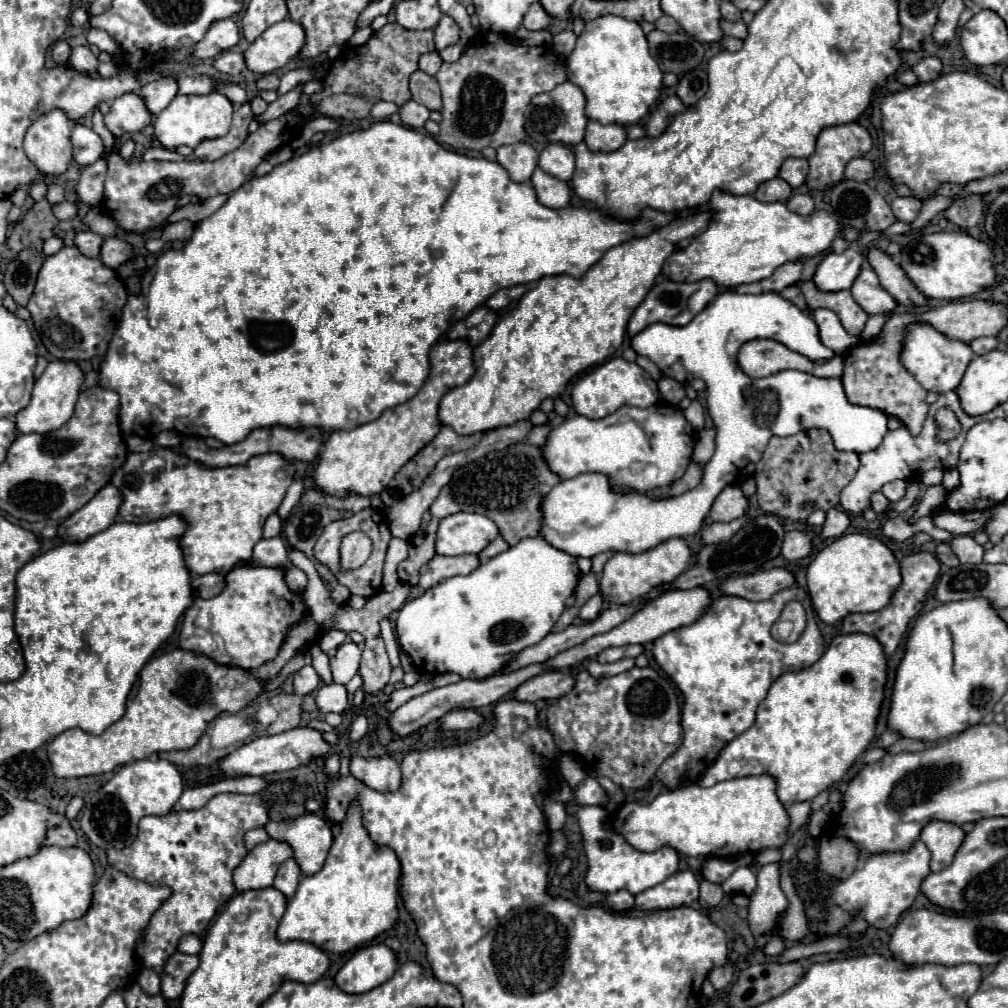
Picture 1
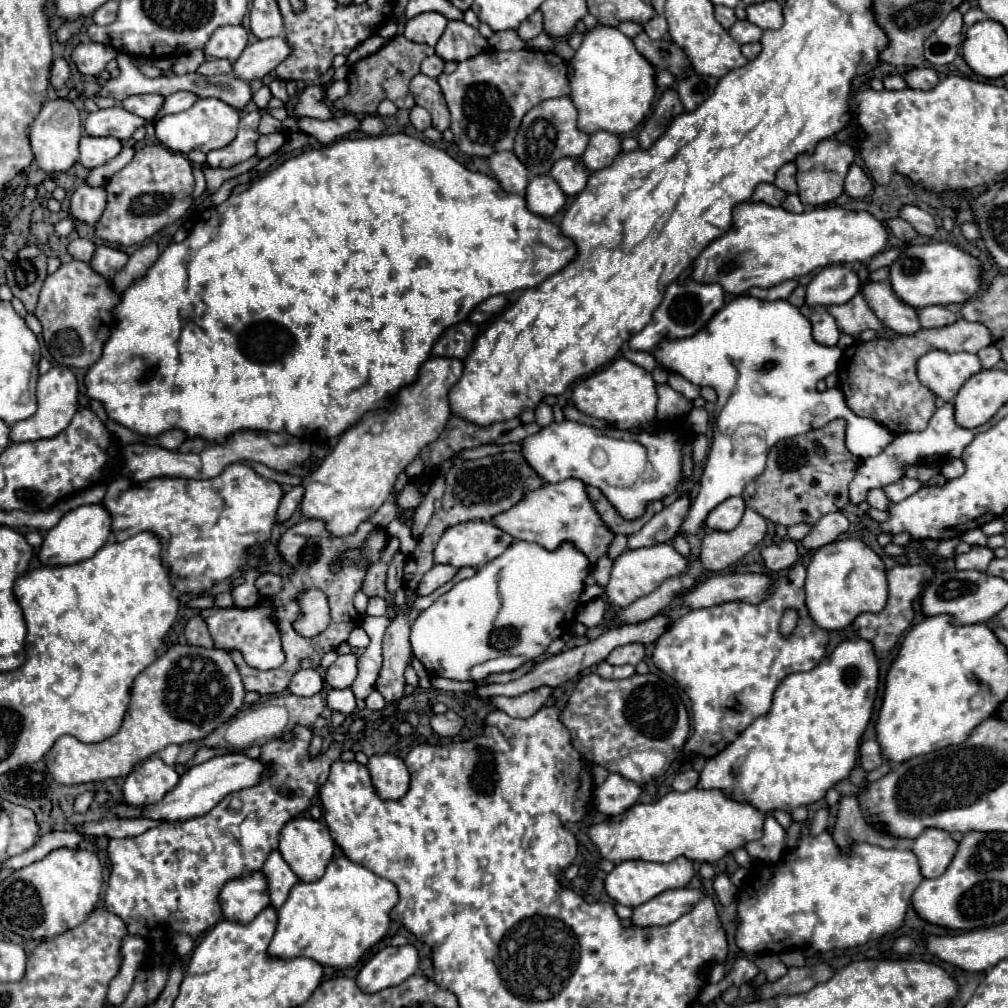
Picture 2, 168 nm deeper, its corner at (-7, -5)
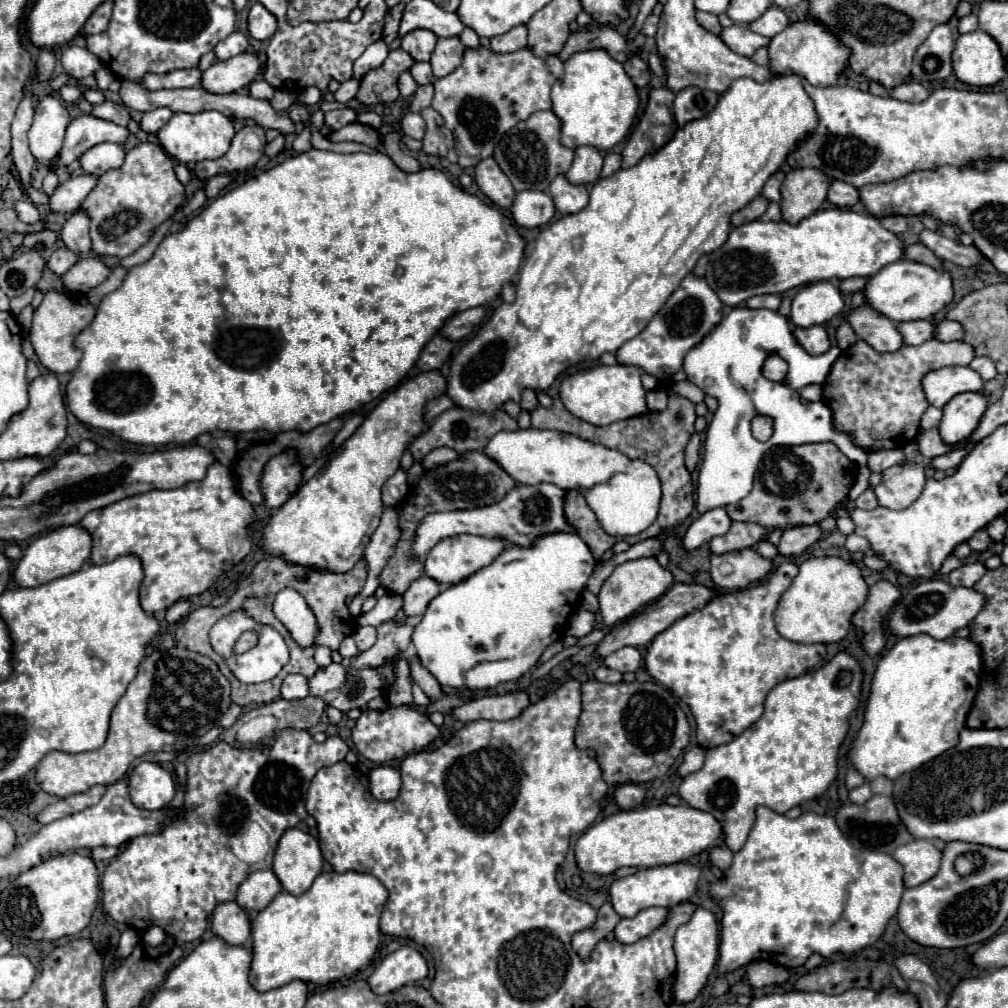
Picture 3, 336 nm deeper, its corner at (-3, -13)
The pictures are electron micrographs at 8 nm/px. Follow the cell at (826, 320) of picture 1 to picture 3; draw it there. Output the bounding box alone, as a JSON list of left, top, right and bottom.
[792,326,830,354]

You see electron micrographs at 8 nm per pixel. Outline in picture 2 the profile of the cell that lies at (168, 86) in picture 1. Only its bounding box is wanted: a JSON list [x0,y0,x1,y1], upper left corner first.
[122,94,164,120]

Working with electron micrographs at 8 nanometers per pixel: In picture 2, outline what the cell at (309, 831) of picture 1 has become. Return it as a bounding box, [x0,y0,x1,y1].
[278,816,336,882]

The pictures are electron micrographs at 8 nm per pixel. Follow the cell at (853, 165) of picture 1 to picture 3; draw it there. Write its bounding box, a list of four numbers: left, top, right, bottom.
[828,182,858,208]

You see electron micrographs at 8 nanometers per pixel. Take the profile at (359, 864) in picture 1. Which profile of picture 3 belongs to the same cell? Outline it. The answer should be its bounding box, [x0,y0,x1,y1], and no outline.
[250,872,386,992]

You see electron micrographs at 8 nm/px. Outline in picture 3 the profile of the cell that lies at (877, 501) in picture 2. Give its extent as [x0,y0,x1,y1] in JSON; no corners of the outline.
[852,488,878,510]

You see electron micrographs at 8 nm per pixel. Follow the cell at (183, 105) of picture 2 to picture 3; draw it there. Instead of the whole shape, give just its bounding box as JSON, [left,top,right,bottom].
[140,108,172,134]

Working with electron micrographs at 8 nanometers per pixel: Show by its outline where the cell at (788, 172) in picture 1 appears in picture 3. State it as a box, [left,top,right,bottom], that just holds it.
[762,172,784,202]

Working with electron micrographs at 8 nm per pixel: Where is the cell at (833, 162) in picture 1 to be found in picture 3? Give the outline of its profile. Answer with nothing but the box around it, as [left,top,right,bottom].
[780,170,830,224]

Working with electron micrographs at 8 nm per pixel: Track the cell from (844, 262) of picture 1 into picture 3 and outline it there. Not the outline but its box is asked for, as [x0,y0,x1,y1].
[790,282,844,328]

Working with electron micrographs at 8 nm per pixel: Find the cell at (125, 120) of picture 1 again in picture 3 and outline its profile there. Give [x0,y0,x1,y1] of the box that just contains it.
[50,114,128,170]

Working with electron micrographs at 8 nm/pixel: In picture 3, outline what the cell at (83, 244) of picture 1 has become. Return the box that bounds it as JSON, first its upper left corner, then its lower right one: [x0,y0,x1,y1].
[48,248,78,276]

